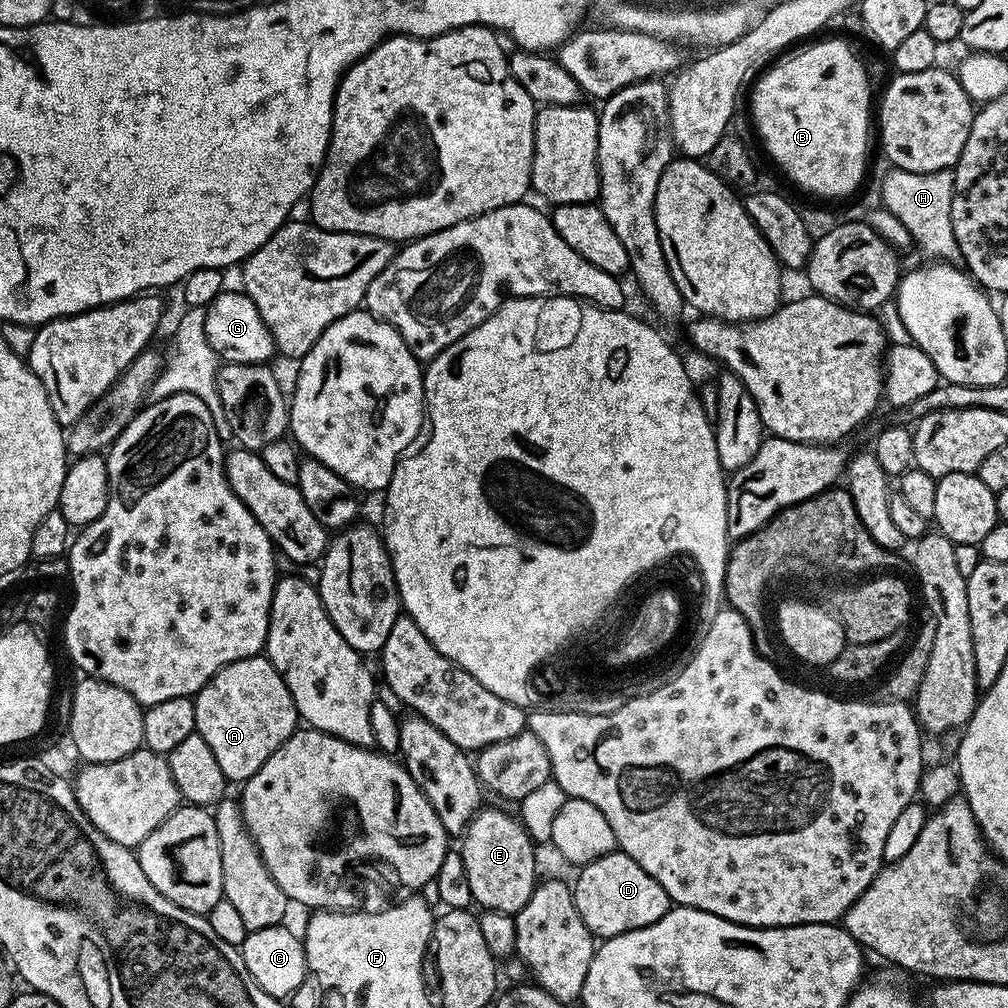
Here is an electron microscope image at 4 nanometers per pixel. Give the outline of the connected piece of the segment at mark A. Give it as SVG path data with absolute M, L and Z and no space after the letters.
M267 655L242 658L226 665L204 683L194 697L196 732L206 738L206 746L222 766L225 781L248 780L292 737L298 728L296 703L278 670Z

